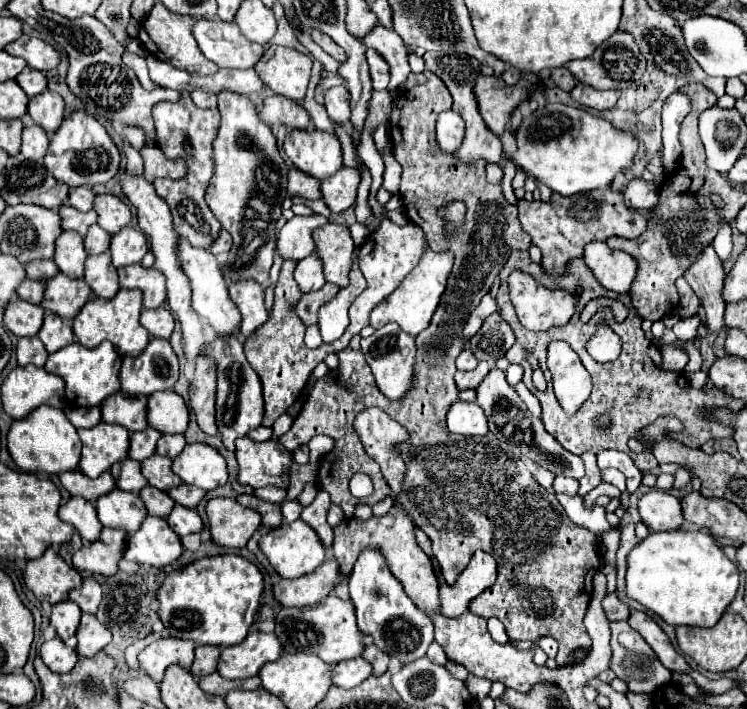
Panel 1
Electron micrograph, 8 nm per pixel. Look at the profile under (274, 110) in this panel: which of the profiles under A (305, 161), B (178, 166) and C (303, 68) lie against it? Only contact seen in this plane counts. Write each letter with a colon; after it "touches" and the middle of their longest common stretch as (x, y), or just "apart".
A: touches (300, 128)
B: apart
C: touches (287, 97)

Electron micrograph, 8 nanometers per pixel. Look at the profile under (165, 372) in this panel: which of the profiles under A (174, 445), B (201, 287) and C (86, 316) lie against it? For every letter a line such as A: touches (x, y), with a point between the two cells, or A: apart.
A: apart
B: apart
C: touches (140, 352)

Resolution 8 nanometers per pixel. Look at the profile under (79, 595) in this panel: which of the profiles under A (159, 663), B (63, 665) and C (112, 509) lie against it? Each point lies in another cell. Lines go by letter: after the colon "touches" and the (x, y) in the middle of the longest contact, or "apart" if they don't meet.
A: apart
B: apart
C: apart

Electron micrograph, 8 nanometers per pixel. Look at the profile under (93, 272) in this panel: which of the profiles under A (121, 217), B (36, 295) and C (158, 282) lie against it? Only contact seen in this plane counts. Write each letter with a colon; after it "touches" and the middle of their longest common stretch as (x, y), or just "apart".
A: apart
B: apart
C: touches (118, 278)

